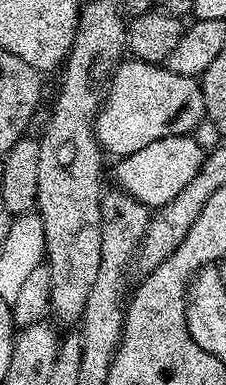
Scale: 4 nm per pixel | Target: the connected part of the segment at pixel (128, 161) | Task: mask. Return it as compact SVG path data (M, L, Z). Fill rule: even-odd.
M186 134L162 138L137 153L122 156L115 169L120 188L146 207L157 209L171 203L203 165L205 151L191 138Z

